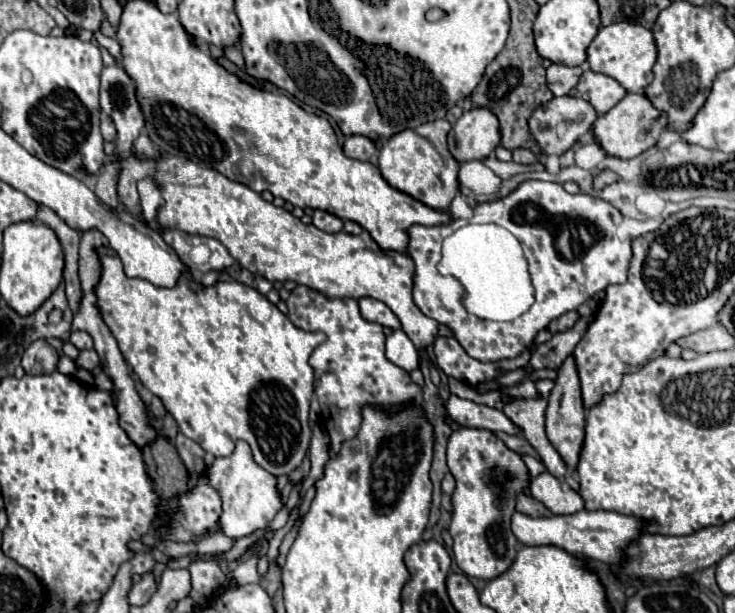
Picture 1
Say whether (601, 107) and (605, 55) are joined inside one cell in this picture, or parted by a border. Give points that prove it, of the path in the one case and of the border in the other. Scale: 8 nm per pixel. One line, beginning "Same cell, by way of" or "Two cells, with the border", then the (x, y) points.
Two cells, with the border (586, 67), (590, 68), (591, 71), (596, 71), (597, 73), (603, 73), (603, 75), (609, 75), (609, 77), (614, 77), (628, 92)

